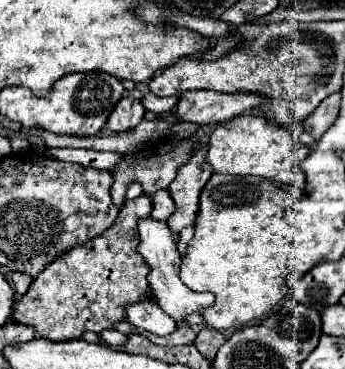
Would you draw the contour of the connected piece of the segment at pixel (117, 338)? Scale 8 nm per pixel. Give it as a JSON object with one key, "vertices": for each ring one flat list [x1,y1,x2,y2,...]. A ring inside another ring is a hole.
{"vertices":[[105,329,105,331,101,331,99,335,101,335,103,343,109,345,109,347,121,347,123,341,127,341,127,335,123,335,123,333,115,331,115,329]]}

